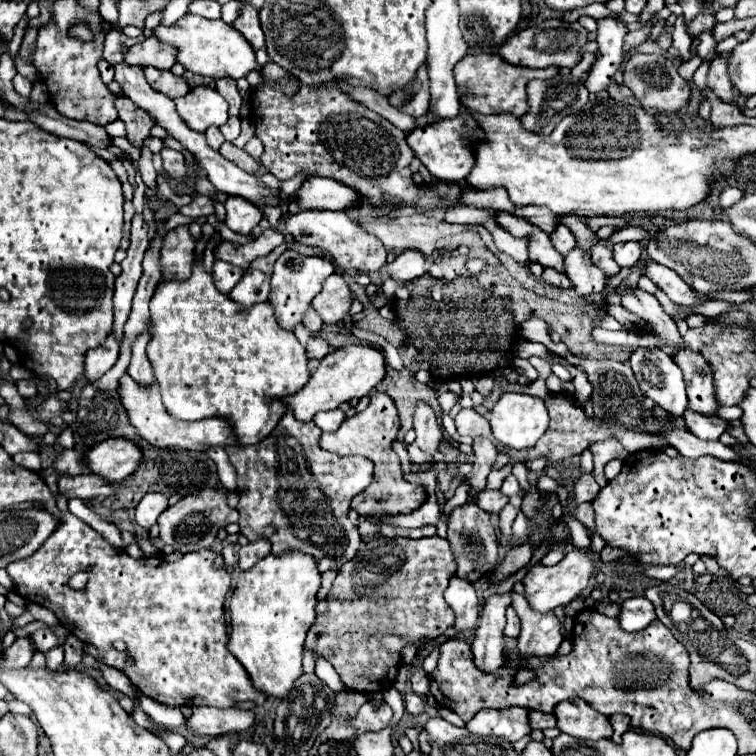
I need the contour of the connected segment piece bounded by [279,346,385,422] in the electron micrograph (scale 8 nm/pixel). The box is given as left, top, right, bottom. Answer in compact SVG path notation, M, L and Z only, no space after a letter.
M345 346L345 348L335 350L333 354L327 354L319 362L317 370L311 374L311 380L307 382L303 390L279 402L283 402L285 412L291 410L295 418L299 418L299 422L311 422L315 412L319 410L335 410L343 402L367 396L383 380L383 376L385 376L383 352L371 346Z

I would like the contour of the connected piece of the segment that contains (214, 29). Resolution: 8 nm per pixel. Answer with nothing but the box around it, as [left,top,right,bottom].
[153,14,257,80]

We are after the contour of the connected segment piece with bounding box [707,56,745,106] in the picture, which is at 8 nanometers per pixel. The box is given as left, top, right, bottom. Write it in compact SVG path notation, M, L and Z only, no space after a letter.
M717 56L709 66L709 78L707 78L713 94L721 98L725 104L737 104L743 106L745 98L731 86L731 76L727 70L727 56Z

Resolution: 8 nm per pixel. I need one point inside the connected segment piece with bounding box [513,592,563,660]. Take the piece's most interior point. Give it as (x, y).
(540, 635)

